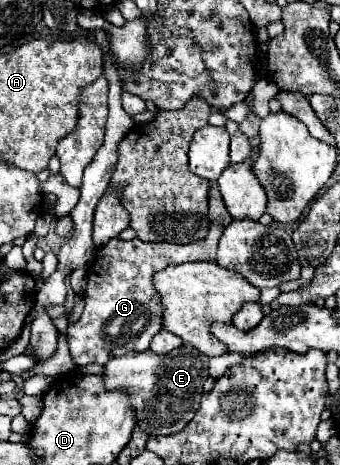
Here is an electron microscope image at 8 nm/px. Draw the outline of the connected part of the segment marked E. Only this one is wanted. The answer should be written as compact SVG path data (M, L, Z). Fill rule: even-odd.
M180 346L164 356L152 350L130 352L106 362L102 378L108 390L122 390L130 396L138 428L150 436L170 436L178 434L198 412L202 386L208 378L208 356L192 346Z

